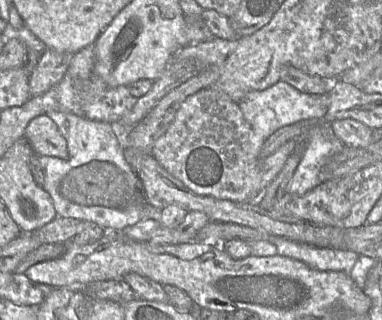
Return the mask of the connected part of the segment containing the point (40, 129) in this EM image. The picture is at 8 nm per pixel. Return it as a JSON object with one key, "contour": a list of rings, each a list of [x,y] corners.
{"contour":[[[40,115],[30,121],[25,138],[37,155],[68,158],[67,141],[57,124],[47,115]]]}

